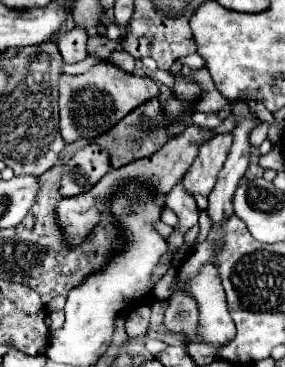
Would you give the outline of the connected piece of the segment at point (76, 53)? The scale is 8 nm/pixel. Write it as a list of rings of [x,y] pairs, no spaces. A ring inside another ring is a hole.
[[[71,29],[63,37],[59,37],[57,45],[65,63],[79,63],[87,57],[87,47],[85,47],[87,37],[89,35],[83,29]]]

